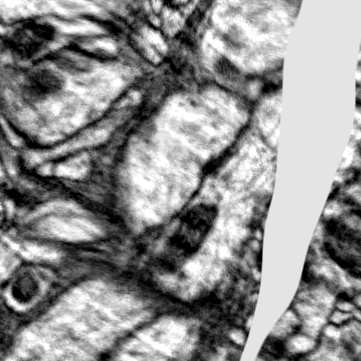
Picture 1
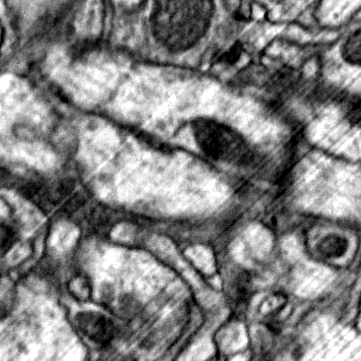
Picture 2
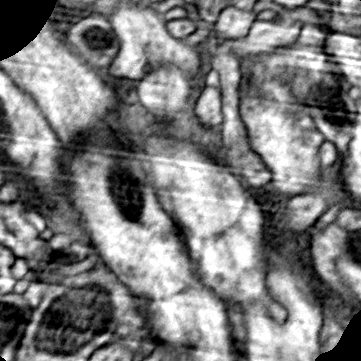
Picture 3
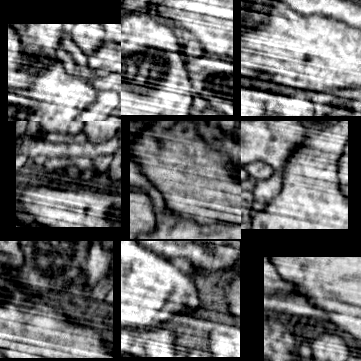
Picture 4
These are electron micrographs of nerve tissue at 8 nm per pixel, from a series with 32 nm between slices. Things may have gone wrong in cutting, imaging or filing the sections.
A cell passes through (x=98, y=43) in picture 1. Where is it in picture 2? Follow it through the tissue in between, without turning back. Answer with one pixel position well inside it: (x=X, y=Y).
(x=79, y=286)

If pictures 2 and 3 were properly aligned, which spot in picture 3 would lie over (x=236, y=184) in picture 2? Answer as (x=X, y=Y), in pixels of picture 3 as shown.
(x=138, y=145)

